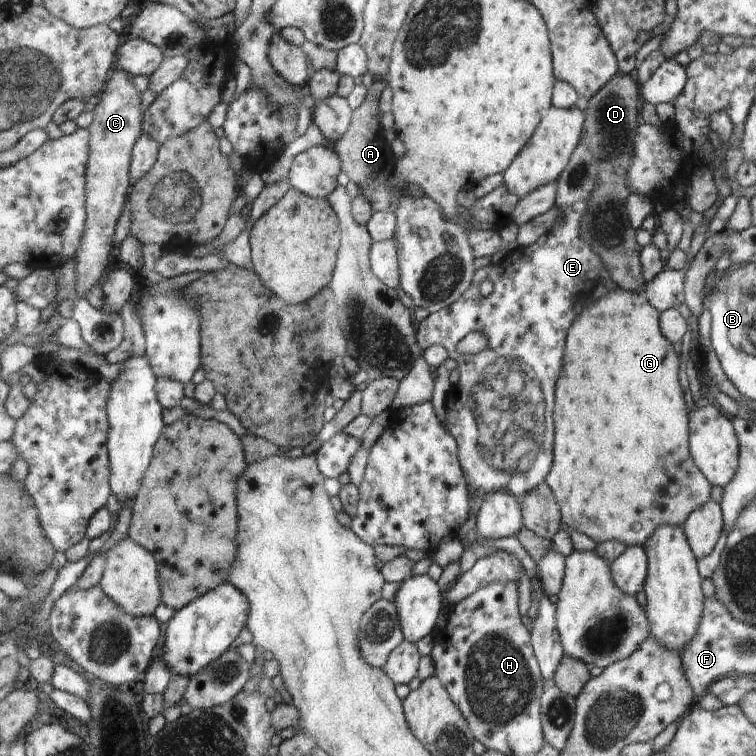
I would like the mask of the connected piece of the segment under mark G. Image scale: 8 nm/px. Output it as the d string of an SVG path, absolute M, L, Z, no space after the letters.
M612 285L609 293L593 302L587 310L584 310L574 320L572 327L567 333L565 354L563 357L563 368L558 378L555 389L555 410L553 420L555 425L553 443L553 465L551 472L547 475L548 487L555 492L556 503L563 514L563 522L576 532L584 533L595 543L606 541L618 541L626 547L644 546L646 540L652 536L654 530L663 525L672 527L684 526L684 522L695 511L697 507L703 506L711 501L711 485L704 474L694 464L688 448L688 416L686 416L686 402L678 378L678 354L674 352L672 344L663 335L660 326L660 313L657 308L644 296L644 290L638 293L624 291Z

